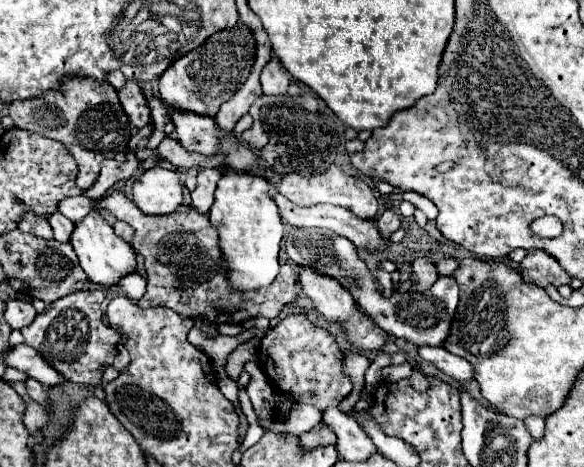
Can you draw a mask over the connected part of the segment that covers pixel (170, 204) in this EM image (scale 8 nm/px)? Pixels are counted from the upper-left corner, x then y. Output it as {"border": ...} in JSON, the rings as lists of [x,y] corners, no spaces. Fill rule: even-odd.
{"border":[[[155,166],[133,184],[133,202],[143,214],[171,214],[183,204],[183,186],[177,172]]]}

